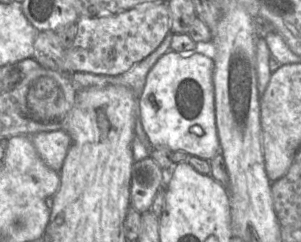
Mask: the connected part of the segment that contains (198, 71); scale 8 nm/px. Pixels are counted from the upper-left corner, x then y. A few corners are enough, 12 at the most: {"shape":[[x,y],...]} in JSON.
{"shape":[[169,50],[137,115],[151,148],[220,154],[212,59]]}

